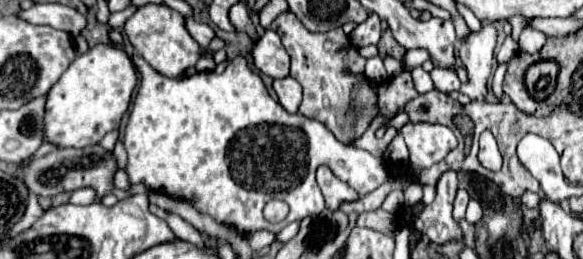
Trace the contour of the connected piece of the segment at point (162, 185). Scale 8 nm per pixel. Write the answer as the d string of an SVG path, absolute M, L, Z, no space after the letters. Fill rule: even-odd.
M133 54L133 60L141 76L141 86L129 114L129 124L123 140L129 154L127 174L131 184L143 182L155 192L167 192L187 202L195 200L197 210L213 216L217 222L235 226L243 234L259 228L277 234L289 222L301 220L303 216L317 216L315 196L321 196L321 192L315 182L315 170L321 164L329 166L333 174L349 184L359 196L373 192L391 178L391 172L381 158L369 154L367 150L339 142L333 132L321 126L317 120L305 118L301 114L289 114L279 102L269 96L265 84L251 70L245 58L231 60L221 74L197 72L193 76L181 78L159 74L137 54ZM273 198L289 204L289 214L279 224L271 224L263 218L263 206Z

